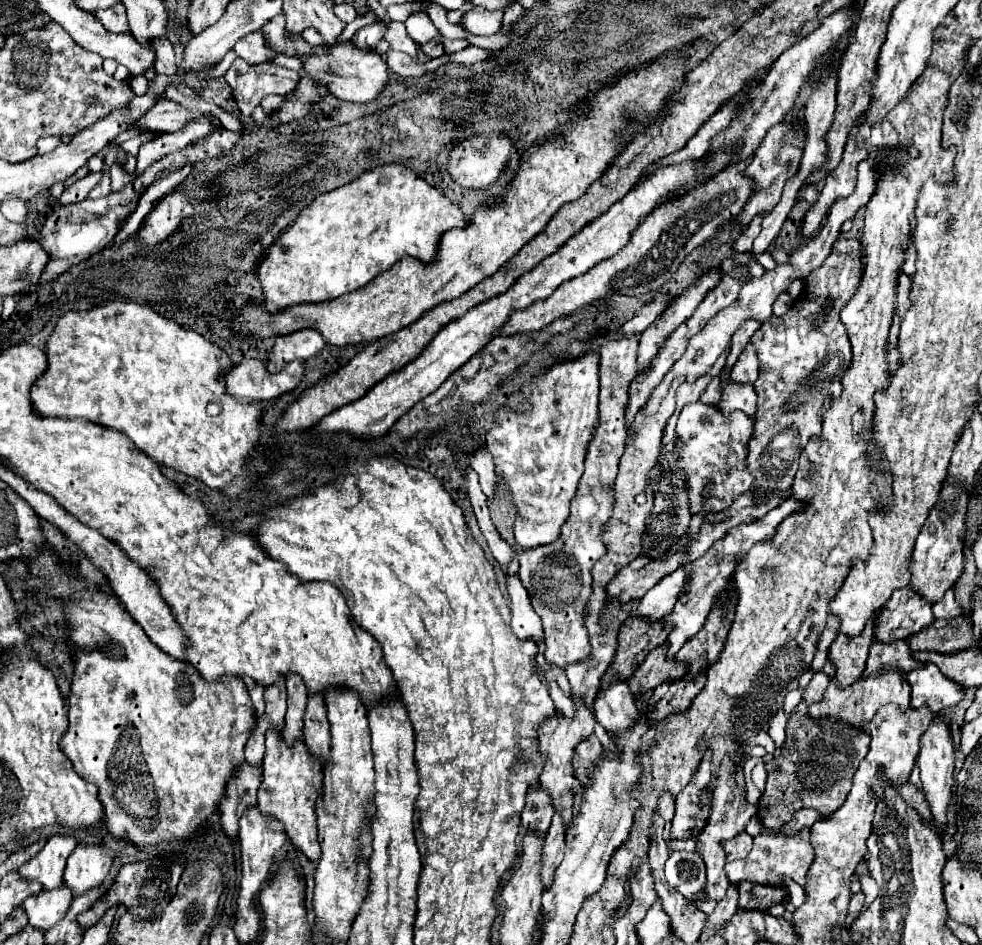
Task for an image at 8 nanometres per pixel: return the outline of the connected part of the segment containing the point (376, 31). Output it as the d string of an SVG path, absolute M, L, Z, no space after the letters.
M379 22L369 24L369 26L363 26L361 30L357 30L357 32L353 34L351 44L353 44L355 48L359 48L359 50L373 50L373 48L379 44L379 40L383 38L385 30L387 30L387 28L385 28L383 24L379 24Z

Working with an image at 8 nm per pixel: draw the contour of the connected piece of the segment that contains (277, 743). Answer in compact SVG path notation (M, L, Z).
M267 730L265 734L265 758L263 758L263 782L259 788L259 806L265 814L275 816L291 840L309 860L319 860L317 822L315 822L315 790L319 790L319 756L311 754L305 740L297 738L293 746L287 744L281 730Z

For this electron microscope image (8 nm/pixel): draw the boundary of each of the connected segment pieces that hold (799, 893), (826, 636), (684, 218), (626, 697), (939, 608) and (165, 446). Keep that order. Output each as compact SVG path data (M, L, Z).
M783 880L783 884L789 888L789 896L791 896L791 902L793 902L793 906L795 908L799 908L801 904L803 904L803 898L805 898L805 892L803 892L803 886L799 886L799 884L795 884L793 880Z
M829 612L827 626L825 626L825 630L823 630L823 632L821 632L821 636L819 636L819 648L817 648L815 660L812 662L812 671L814 673L821 671L823 662L825 662L825 658L827 658L827 650L829 650L829 646L833 644L833 640L837 638L839 628L841 628L841 618L839 618L837 614Z
M747 162L727 166L715 178L707 180L687 196L659 206L631 236L629 244L619 250L619 254L601 260L585 274L563 282L549 298L539 300L523 310L513 310L511 318L495 332L497 336L515 336L515 334L533 334L555 322L557 318L571 316L583 306L609 296L643 296L651 290L659 290L671 276L677 272L685 256L703 244L719 226L729 222L743 210L751 196L753 182L745 176Z
M615 680L605 690L599 690L593 700L593 716L609 734L617 734L635 724L637 712L633 694L621 680Z
M949 588L949 592L943 596L941 602L933 604L933 614L935 614L937 618L945 618L945 620L951 620L951 618L961 616L961 606L959 606L957 600L955 600L953 588Z
M105 302L103 306L95 306L87 312L63 314L47 340L45 354L49 368L31 386L31 402L39 414L57 418L85 418L95 424L115 428L127 434L139 450L149 454L159 464L193 476L227 498L237 498L243 490L257 486L267 474L273 472L257 448L265 408L255 400L273 400L281 394L293 392L305 374L301 362L291 362L291 366L285 366L279 374L267 374L261 360L245 360L231 368L233 362L229 354L217 344L163 318L151 306L141 306L135 302Z

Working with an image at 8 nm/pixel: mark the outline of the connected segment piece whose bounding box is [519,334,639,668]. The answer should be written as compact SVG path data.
M635 334L605 342L599 348L601 354L601 394L599 394L599 422L593 430L591 444L585 456L585 474L579 480L575 498L571 500L571 514L563 524L561 536L551 546L539 546L539 550L523 550L519 554L519 578L529 592L529 600L543 620L545 632L545 658L549 664L565 668L567 664L587 660L591 644L587 638L587 628L583 628L583 610L587 598L591 596L591 568L599 556L605 554L601 540L603 526L611 516L611 490L607 488L617 474L617 462L623 454L627 428L627 390L635 378L635 358L637 358L639 338Z

